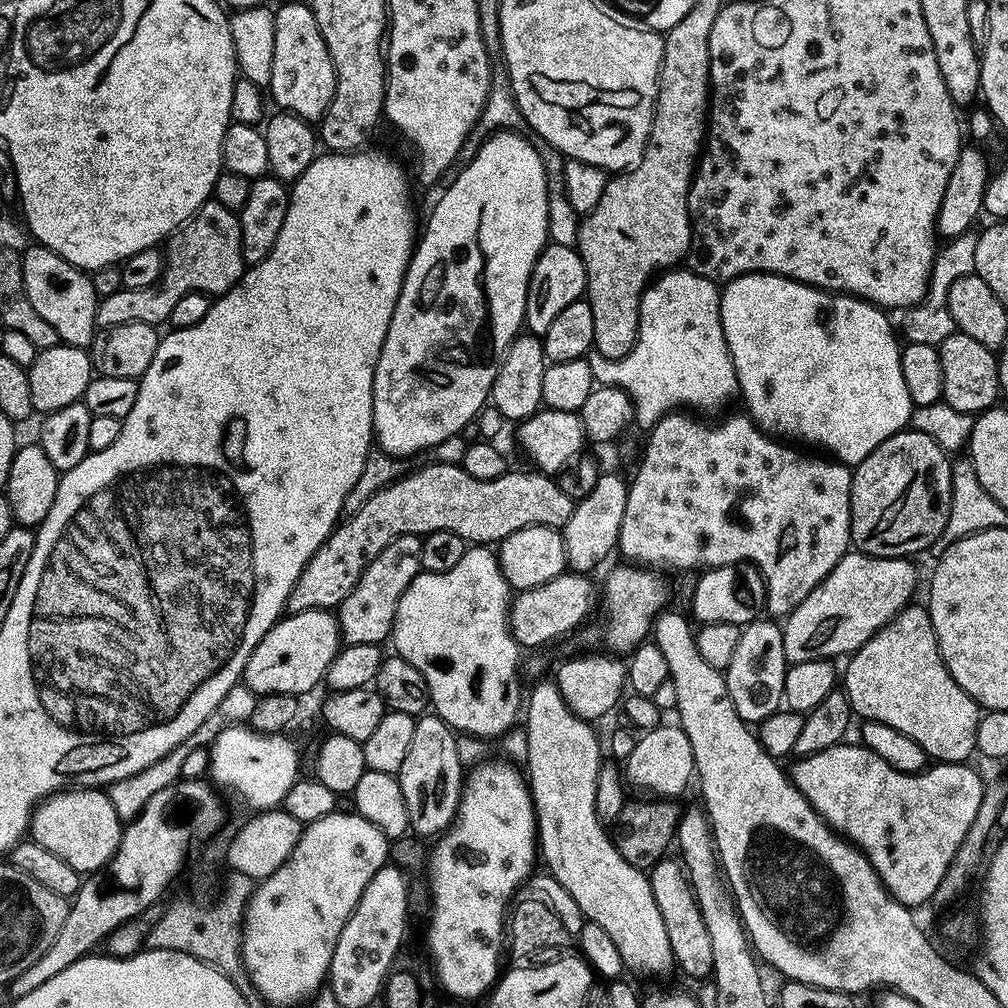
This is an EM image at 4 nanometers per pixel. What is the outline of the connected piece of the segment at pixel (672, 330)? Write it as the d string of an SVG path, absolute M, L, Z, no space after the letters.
M672 270L661 275L644 293L640 303L640 333L631 354L621 360L600 358L594 364L597 381L601 385L627 392L635 404L635 415L639 423L648 424L647 426L655 426L665 416L677 410L701 408L704 412L716 412L719 408L726 407L732 399L737 399L740 390L736 367L723 337L709 338L712 324L714 328L714 322L720 318L721 289L713 281L701 276L699 271L680 271L684 270Z

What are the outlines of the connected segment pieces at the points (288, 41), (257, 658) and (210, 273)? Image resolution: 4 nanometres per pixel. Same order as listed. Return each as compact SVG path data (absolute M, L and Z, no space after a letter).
M284 4L275 9L275 49L273 80L270 96L276 99L276 108L281 112L289 112L302 118L308 124L319 125L328 115L330 106L336 97L336 67L330 58L330 50L326 46L326 38L322 38L322 30L318 30L318 18L311 7L304 4Z
M328 610L303 612L281 619L274 631L280 639L280 648L272 652L272 648L263 648L259 645L249 660L248 668L242 677L243 683L260 685L259 693L265 696L286 694L304 698L307 692L312 692L319 684L325 683L330 666L342 650L342 629L339 619Z
M215 198L209 200L200 208L200 213L193 220L189 220L179 232L174 232L168 237L166 260L176 260L176 272L169 272L166 267L164 269L164 277L168 280L168 300L182 302L182 298L189 296L191 292L199 292L209 298L225 296L231 288L239 284L246 271L239 215L226 210L226 206L219 204Z

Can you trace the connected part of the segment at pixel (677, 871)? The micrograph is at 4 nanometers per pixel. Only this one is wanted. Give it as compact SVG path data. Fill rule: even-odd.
M669 858L658 862L650 872L655 901L658 902L659 913L662 914L663 925L666 926L668 937L678 968L697 982L709 979L713 974L714 950L713 939L710 938L706 922L697 906L695 891L691 887L685 869L679 861L672 862Z

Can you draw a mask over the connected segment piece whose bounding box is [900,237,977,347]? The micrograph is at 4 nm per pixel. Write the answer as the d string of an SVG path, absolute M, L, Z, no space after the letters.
M960 237L951 241L944 249L939 251L934 267L932 267L931 282L928 286L927 298L924 303L917 304L915 308L909 309L905 316L900 332L908 344L934 345L939 347L942 342L952 337L958 330L956 320L949 310L950 290L954 283L964 277L975 275L977 262L977 244L969 237Z

